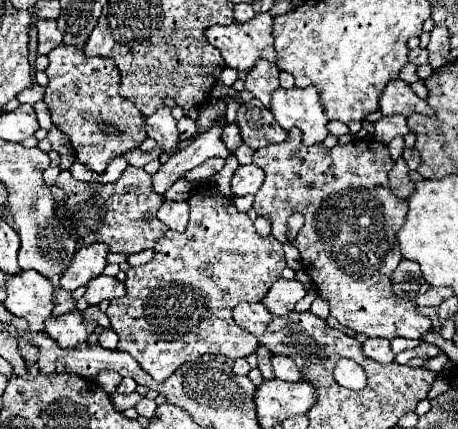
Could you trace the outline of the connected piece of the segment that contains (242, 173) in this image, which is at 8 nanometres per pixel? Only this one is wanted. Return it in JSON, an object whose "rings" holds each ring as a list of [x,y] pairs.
{"rings":[[[245,164],[239,166],[233,174],[231,180],[231,192],[235,196],[247,196],[247,194],[257,194],[265,180],[265,172],[257,164]]]}

